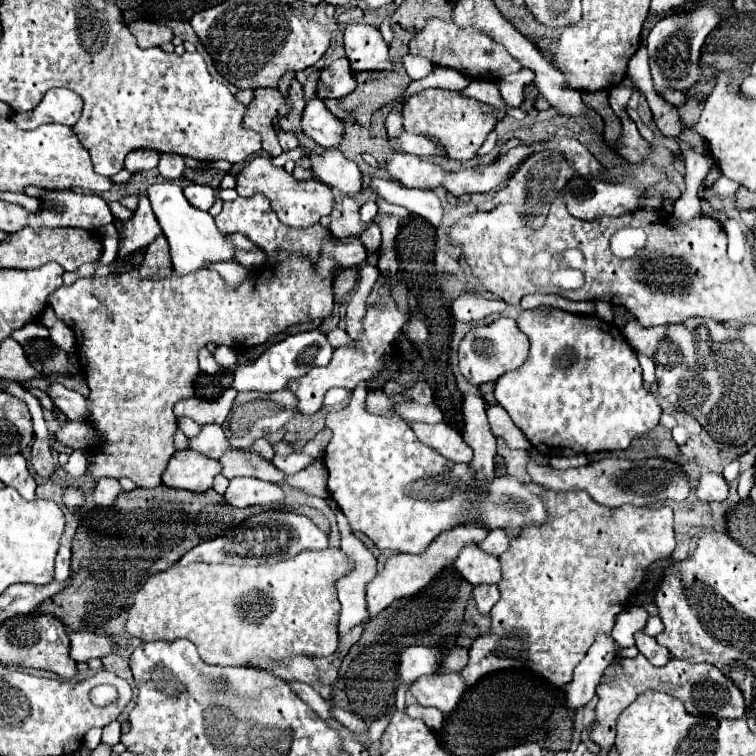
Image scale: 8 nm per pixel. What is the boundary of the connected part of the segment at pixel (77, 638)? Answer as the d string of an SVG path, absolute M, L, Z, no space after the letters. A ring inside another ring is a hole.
M89 631L69 633L69 639L71 639L71 657L77 663L87 663L89 659L101 659L119 649L119 645L113 643L109 637Z

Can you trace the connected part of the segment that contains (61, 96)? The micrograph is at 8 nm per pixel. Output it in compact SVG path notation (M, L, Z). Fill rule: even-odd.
M51 89L43 97L37 109L27 113L15 113L11 115L11 121L23 131L37 129L45 123L61 123L61 125L75 125L83 109L83 101L77 93L71 93L67 89Z

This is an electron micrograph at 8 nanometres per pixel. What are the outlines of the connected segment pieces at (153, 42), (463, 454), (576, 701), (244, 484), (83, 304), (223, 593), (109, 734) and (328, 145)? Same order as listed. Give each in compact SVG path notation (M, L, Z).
M133 21L129 30L137 37L137 45L143 49L161 47L173 39L173 31L164 24L151 23L151 21Z
M409 423L409 427L415 431L415 435L421 443L435 449L445 459L449 459L453 463L469 463L472 460L473 451L471 447L463 441L459 431L455 431L447 423L435 423L435 425Z
M599 635L585 659L575 667L573 681L565 685L565 705L569 709L585 707L595 697L595 687L607 665L615 659L615 641L611 635Z
M235 477L229 483L225 499L233 507L251 507L251 505L277 507L285 503L285 493L279 485L269 481L259 481L255 477Z
M259 193L223 203L223 211L215 217L215 221L223 233L241 231L255 245L259 245L259 249L267 253L265 267L271 267L269 273L261 277L253 275L239 289L227 289L219 273L211 269L201 269L199 273L187 277L179 277L177 273L173 273L165 279L139 279L137 269L133 269L123 275L109 275L101 279L83 277L77 279L71 287L61 287L61 291L67 291L61 299L61 305L65 307L63 319L75 331L81 371L85 373L87 385L91 389L87 423L91 423L101 433L97 441L99 451L91 453L87 465L93 481L103 477L129 477L137 483L137 487L145 489L157 487L161 483L165 487L201 493L211 489L213 479L221 473L221 463L191 449L175 453L173 447L173 433L177 431L177 417L173 415L173 405L193 395L193 379L199 373L199 349L207 343L227 345L233 349L253 347L265 343L271 335L285 331L289 325L331 317L333 271L337 267L359 265L367 259L367 251L359 239L349 245L337 245L329 229L319 223L307 229L291 229L283 225L271 209L267 197Z
M333 547L325 551L303 551L275 565L173 565L167 571L151 575L139 589L129 609L127 631L141 641L189 639L199 649L201 659L211 665L253 667L253 655L267 655L273 659L289 655L329 657L337 649L337 623L341 611L335 583L351 569L353 561L341 549Z
M113 721L113 723L109 723L107 727L103 727L103 737L101 737L101 743L105 743L105 745L115 745L115 743L119 743L121 741L121 725L117 723L117 721Z
M317 95L305 105L301 129L309 139L325 149L335 149L345 135L343 123L325 107L323 99L319 99Z

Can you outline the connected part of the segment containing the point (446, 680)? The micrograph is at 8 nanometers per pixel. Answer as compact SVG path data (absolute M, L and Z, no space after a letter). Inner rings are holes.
M429 673L419 677L409 691L419 705L437 707L443 713L451 713L465 691L465 681L461 673Z

